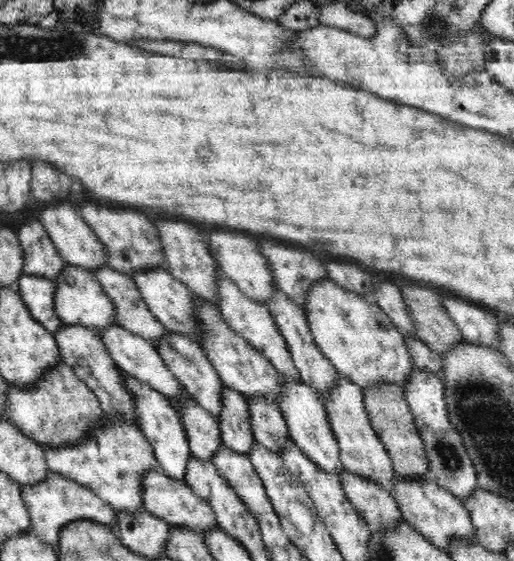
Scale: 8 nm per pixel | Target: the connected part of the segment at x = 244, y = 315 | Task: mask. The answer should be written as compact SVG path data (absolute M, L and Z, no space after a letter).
M218 275L218 292L220 292L219 312L223 320L236 333L240 334L256 351L259 351L286 379L301 381L300 372L292 361L292 354L288 350L288 344L284 336L278 330L278 324L274 322L272 313L265 304L260 304L240 291L240 288L224 275Z

